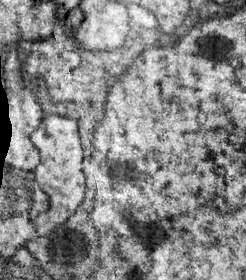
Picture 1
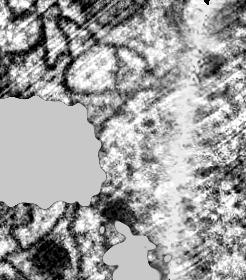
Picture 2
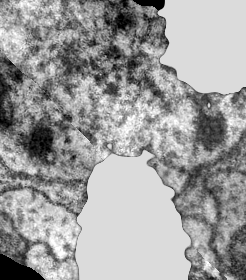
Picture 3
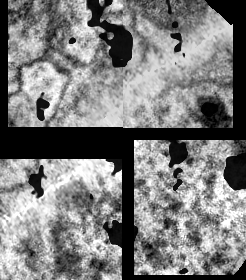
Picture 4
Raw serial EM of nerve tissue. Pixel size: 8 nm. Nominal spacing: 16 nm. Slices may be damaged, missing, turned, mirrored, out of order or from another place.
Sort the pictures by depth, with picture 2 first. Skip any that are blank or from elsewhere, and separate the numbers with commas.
2, 1, 3, 4

